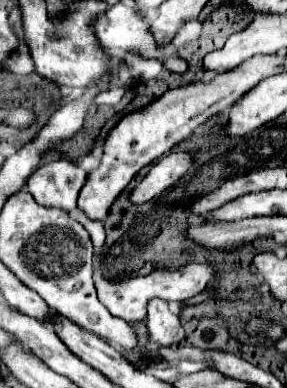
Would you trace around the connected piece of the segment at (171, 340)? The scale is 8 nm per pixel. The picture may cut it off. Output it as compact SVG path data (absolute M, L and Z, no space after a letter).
M152 299L148 303L148 343L144 345L142 359L156 359L160 347L178 345L184 339L184 329L180 325L180 317L170 311L170 305L160 299Z

